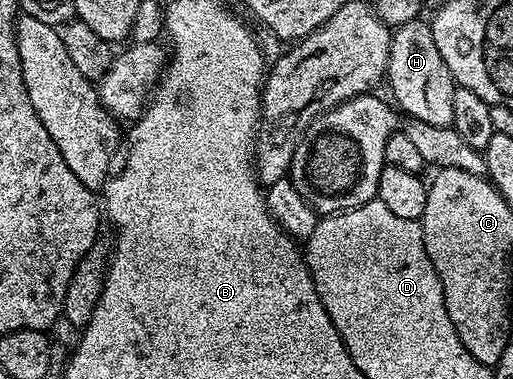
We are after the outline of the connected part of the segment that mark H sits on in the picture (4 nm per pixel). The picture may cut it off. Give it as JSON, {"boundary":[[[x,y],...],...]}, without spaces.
{"boundary":[[[425,20],[409,21],[393,30],[385,80],[388,85],[390,81],[390,89],[395,97],[393,100],[403,114],[407,113],[407,118],[423,121],[432,127],[453,126],[452,95],[456,82],[448,71],[448,63],[444,63],[444,55],[440,55],[440,47],[436,47],[436,39],[432,39],[432,31]]]}

